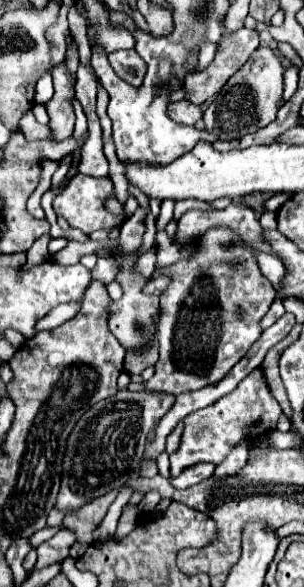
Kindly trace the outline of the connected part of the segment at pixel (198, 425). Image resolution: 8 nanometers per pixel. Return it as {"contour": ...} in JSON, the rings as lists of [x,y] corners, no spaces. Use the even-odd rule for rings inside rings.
{"contour":[[[256,368],[230,394],[226,394],[226,398],[220,398],[212,406],[206,406],[184,418],[184,434],[182,434],[180,448],[178,452],[169,456],[171,477],[179,476],[184,468],[198,462],[212,463],[217,466],[226,458],[232,446],[236,446],[240,440],[254,438],[274,430],[280,414],[282,414],[282,408],[266,386],[264,370]]]}

